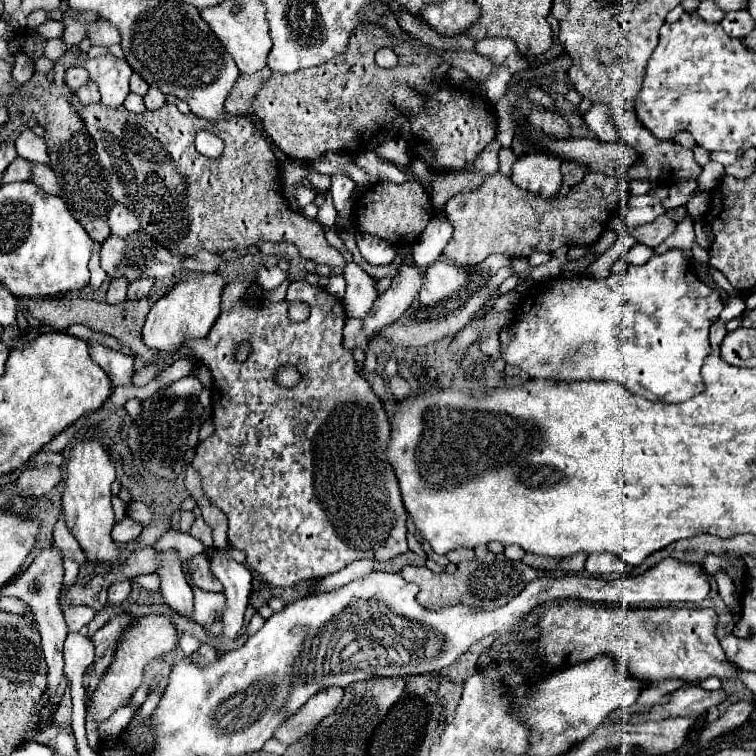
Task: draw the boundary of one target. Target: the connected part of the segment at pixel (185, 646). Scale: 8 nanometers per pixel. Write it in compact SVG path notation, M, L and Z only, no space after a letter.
M182 632L180 634L180 640L178 640L178 646L182 648L182 652L196 652L200 648L200 640L188 632Z

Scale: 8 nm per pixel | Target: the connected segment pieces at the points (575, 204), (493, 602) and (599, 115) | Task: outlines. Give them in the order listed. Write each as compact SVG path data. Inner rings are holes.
M496 172L488 176L484 184L474 192L462 192L450 198L444 206L444 214L454 228L454 234L444 248L444 256L458 266L478 266L490 254L506 254L512 258L528 258L532 252L554 252L560 246L592 246L606 228L608 202L610 214L616 212L628 194L630 182L608 178L604 174L588 172L586 178L572 186L568 196L554 196L550 202L540 194L520 190L510 178ZM602 200L602 222L600 222Z
M488 552L484 558L460 562L452 574L446 574L446 572L434 574L426 566L406 566L400 574L406 582L414 582L420 586L416 600L420 600L420 604L424 604L424 608L428 608L428 610L440 610L440 608L456 606L456 604L464 604L464 606L470 606L476 610L496 610L496 608L508 604L508 600L518 596L518 592L524 590L528 582L532 582L534 578L540 576L538 570L528 568L524 562L512 562L512 560L492 554L492 552Z
M594 104L586 114L584 114L586 126L602 140L602 142L616 142L620 134L616 132L614 116L612 110L604 104Z

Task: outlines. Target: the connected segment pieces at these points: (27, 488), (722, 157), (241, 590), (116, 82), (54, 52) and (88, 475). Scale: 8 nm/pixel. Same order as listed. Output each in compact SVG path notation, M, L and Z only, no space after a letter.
M58 466L44 468L24 468L16 480L16 492L22 498L40 498L44 492L50 492L60 482Z
M738 150L738 152L712 152L710 158L728 166L728 164L734 164L736 160L740 160L744 156L744 150Z
M214 550L212 558L210 558L210 568L212 568L212 574L224 584L224 596L226 596L226 612L222 616L222 622L224 622L224 632L222 636L224 638L230 638L234 640L242 628L242 620L244 620L244 610L248 606L248 594L250 594L250 588L252 588L252 576L250 572L238 564L232 556L230 556L230 550Z
M104 54L88 60L86 70L90 72L90 80L96 82L102 94L102 102L110 108L122 106L122 102L130 92L130 86L128 86L128 80L132 76L130 64L124 58Z
M58 38L58 40L46 40L44 44L46 44L44 56L46 56L48 60L52 60L52 62L56 62L56 60L66 52L66 46L64 46L64 42L62 42L60 38Z
M96 438L76 442L72 446L70 458L68 458L68 474L66 474L66 486L62 490L62 506L66 510L66 522L74 538L80 542L86 558L100 560L100 562L114 562L118 556L118 550L110 538L110 530L116 524L114 512L112 512L112 494L110 486L116 480L114 464L104 448L104 444Z

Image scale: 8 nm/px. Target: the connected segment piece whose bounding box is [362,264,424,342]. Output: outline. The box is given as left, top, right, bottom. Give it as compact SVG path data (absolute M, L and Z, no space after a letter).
M404 264L400 268L400 274L392 280L392 286L382 296L376 298L374 306L370 308L370 312L362 320L364 334L366 334L368 342L372 338L376 338L376 334L380 330L390 326L392 322L396 322L410 308L412 300L418 298L422 278L424 278L424 274L416 266Z

